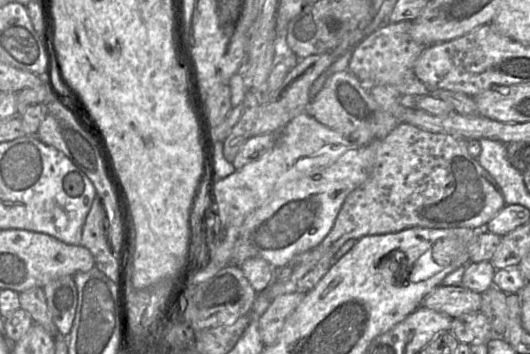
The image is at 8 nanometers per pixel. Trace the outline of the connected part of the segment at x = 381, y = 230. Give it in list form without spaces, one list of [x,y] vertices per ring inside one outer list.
[[[399,123],[385,138],[368,145],[375,152],[374,169],[369,178],[347,196],[329,234],[319,246],[309,251],[304,261],[294,264],[290,277],[283,281],[272,281],[258,294],[264,294],[272,300],[287,293],[309,292],[325,276],[333,264],[335,254],[349,239],[396,233],[411,227],[486,229],[487,223],[506,205],[499,185],[477,159],[469,154],[465,139]]]

